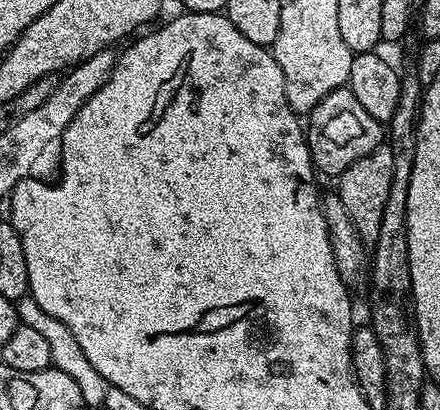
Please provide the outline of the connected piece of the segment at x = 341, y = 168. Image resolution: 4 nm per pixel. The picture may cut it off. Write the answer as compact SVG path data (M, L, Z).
M346 86L327 94L327 98L323 98L323 102L319 102L319 106L308 113L307 139L314 169L322 177L337 178L347 170L347 166L351 166L351 162L359 162L359 158L371 154L371 150L382 144L383 126L371 118L367 110L363 110L353 91Z

